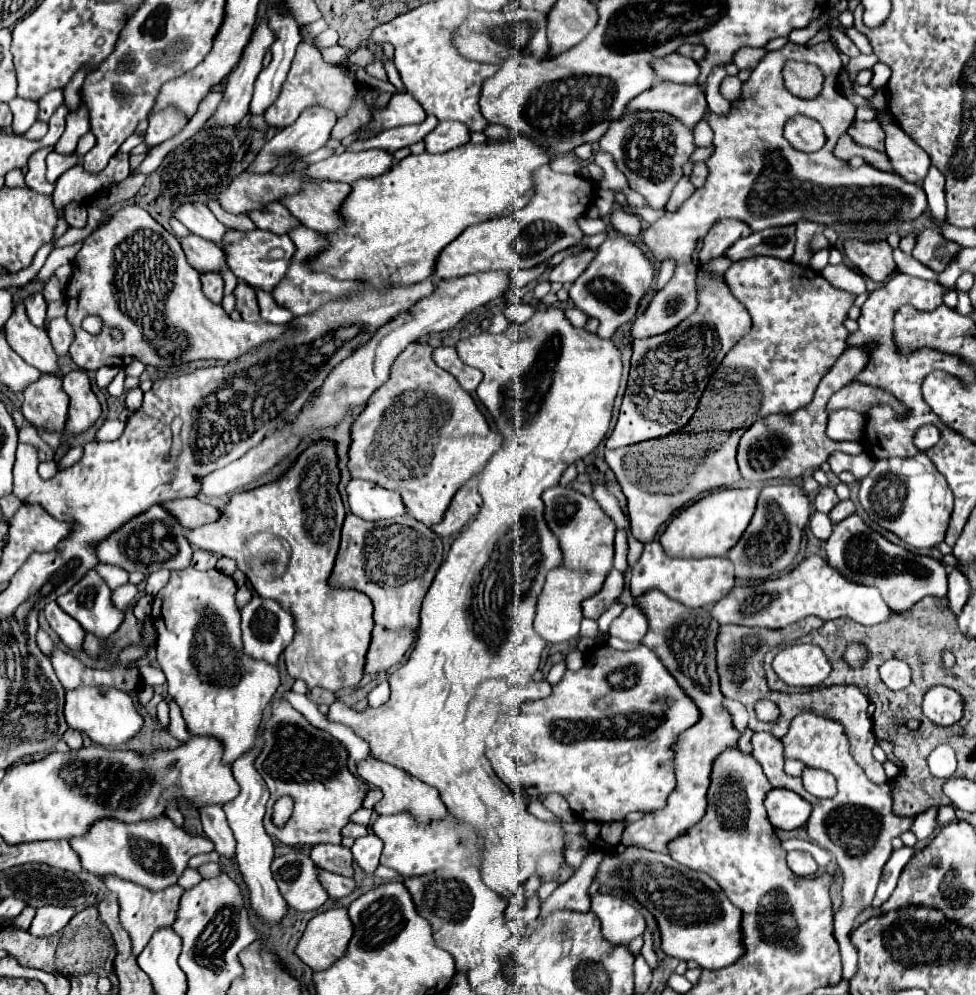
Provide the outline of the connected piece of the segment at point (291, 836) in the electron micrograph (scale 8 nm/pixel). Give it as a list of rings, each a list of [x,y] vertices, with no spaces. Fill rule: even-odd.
[[[284,699],[272,701],[270,715],[262,723],[262,749],[256,763],[270,789],[264,817],[266,833],[274,835],[284,845],[340,843],[342,827],[350,821],[350,815],[362,807],[364,795],[370,791],[364,779],[350,773],[346,747],[328,735],[328,731],[312,727],[312,723],[308,723],[308,719],[304,719],[304,715]],[[282,795],[290,795],[294,799],[294,813],[280,829],[274,827],[270,815],[274,801]]]

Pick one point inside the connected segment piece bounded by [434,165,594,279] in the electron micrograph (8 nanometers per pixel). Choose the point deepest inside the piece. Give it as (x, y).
(546, 225)

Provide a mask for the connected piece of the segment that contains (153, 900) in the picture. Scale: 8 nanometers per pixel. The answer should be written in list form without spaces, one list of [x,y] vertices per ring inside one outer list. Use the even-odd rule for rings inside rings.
[[[114,875],[104,877],[104,883],[118,897],[120,923],[126,929],[126,933],[130,935],[130,939],[132,939],[132,953],[134,955],[140,955],[140,951],[144,951],[144,947],[148,945],[148,939],[152,939],[152,935],[160,927],[168,927],[170,929],[172,923],[176,921],[176,911],[178,911],[178,905],[180,905],[180,897],[184,893],[184,889],[180,885],[172,885],[168,889],[164,889],[164,891],[152,893],[146,887],[140,887],[136,883],[124,881],[124,879],[118,879]]]

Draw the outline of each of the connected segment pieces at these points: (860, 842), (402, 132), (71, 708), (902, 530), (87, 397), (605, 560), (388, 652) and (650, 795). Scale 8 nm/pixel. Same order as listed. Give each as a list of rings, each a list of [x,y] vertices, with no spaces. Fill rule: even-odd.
[[[806,711],[792,719],[788,733],[780,741],[768,733],[754,733],[752,757],[762,765],[764,775],[768,777],[772,787],[792,789],[812,803],[812,815],[806,823],[808,837],[814,843],[818,843],[822,849],[830,851],[836,857],[838,867],[842,869],[842,877],[844,877],[842,905],[834,913],[834,937],[842,953],[842,975],[844,979],[850,979],[856,973],[856,959],[858,959],[856,947],[852,947],[852,941],[850,941],[854,919],[872,903],[882,867],[892,853],[892,839],[908,831],[914,819],[910,817],[900,819],[892,813],[890,785],[888,783],[874,785],[866,777],[864,770],[852,759],[848,751],[848,737],[844,735],[844,727],[840,723]],[[782,745],[784,745],[784,757],[782,757]],[[784,759],[798,759],[808,767],[830,771],[836,777],[836,795],[832,799],[812,797],[804,789],[800,777],[792,777],[784,773]]]
[[[426,117],[426,121],[416,123],[416,125],[404,125],[404,127],[394,127],[388,131],[382,131],[380,135],[374,135],[370,139],[362,139],[356,141],[348,147],[348,151],[362,151],[362,149],[386,149],[390,153],[402,149],[402,147],[410,147],[418,141],[424,141],[426,135],[430,131],[434,131],[438,125],[436,117]]]
[[[80,687],[66,693],[67,724],[72,729],[84,731],[94,743],[102,747],[116,747],[122,745],[134,737],[140,735],[144,727],[144,717],[136,711],[132,697],[118,689],[106,689],[106,687]]]
[[[918,453],[906,459],[892,457],[876,461],[874,469],[860,481],[860,505],[876,525],[896,533],[908,545],[926,549],[944,541],[954,497],[932,461]]]
[[[70,371],[62,377],[64,381],[64,391],[70,397],[70,413],[68,413],[68,423],[66,431],[68,435],[78,435],[86,431],[100,415],[100,403],[92,391],[90,379],[86,371]]]
[[[556,485],[552,489],[546,489],[542,501],[544,519],[548,523],[548,529],[560,543],[564,563],[560,567],[554,567],[546,575],[546,583],[536,605],[534,631],[548,643],[562,643],[578,637],[582,621],[580,603],[586,597],[596,595],[596,591],[600,591],[600,587],[604,585],[608,571],[612,571],[616,527],[592,497],[584,497],[572,487]]]
[[[376,625],[372,631],[372,641],[366,655],[364,673],[374,675],[374,673],[382,673],[396,667],[404,659],[412,643],[414,643],[412,631],[394,633]]]
[[[636,647],[632,651],[610,651],[608,657],[592,651],[580,671],[564,673],[550,697],[522,703],[514,721],[510,723],[510,717],[506,717],[504,725],[512,729],[510,749],[514,751],[514,761],[522,765],[518,773],[526,789],[534,787],[538,793],[560,793],[582,821],[608,823],[624,821],[630,811],[650,813],[666,807],[674,785],[672,743],[678,733],[692,727],[698,719],[696,705],[682,693],[656,653],[648,647]]]

